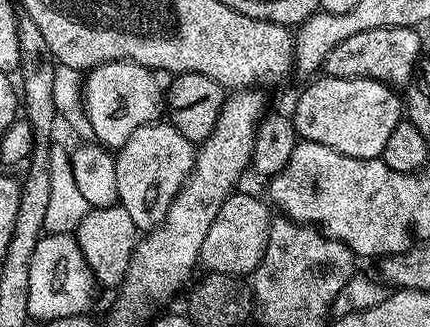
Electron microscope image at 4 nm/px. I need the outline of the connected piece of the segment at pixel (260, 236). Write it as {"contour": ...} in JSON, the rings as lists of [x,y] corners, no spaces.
{"contour":[[[233,192],[223,207],[219,207],[219,215],[215,215],[215,220],[207,230],[207,239],[203,239],[201,244],[199,261],[202,266],[206,265],[209,273],[222,273],[232,277],[251,275],[255,267],[259,267],[263,251],[267,251],[267,235],[273,222],[271,212],[269,213],[270,206],[264,200],[261,202],[259,198],[241,192]]]}

